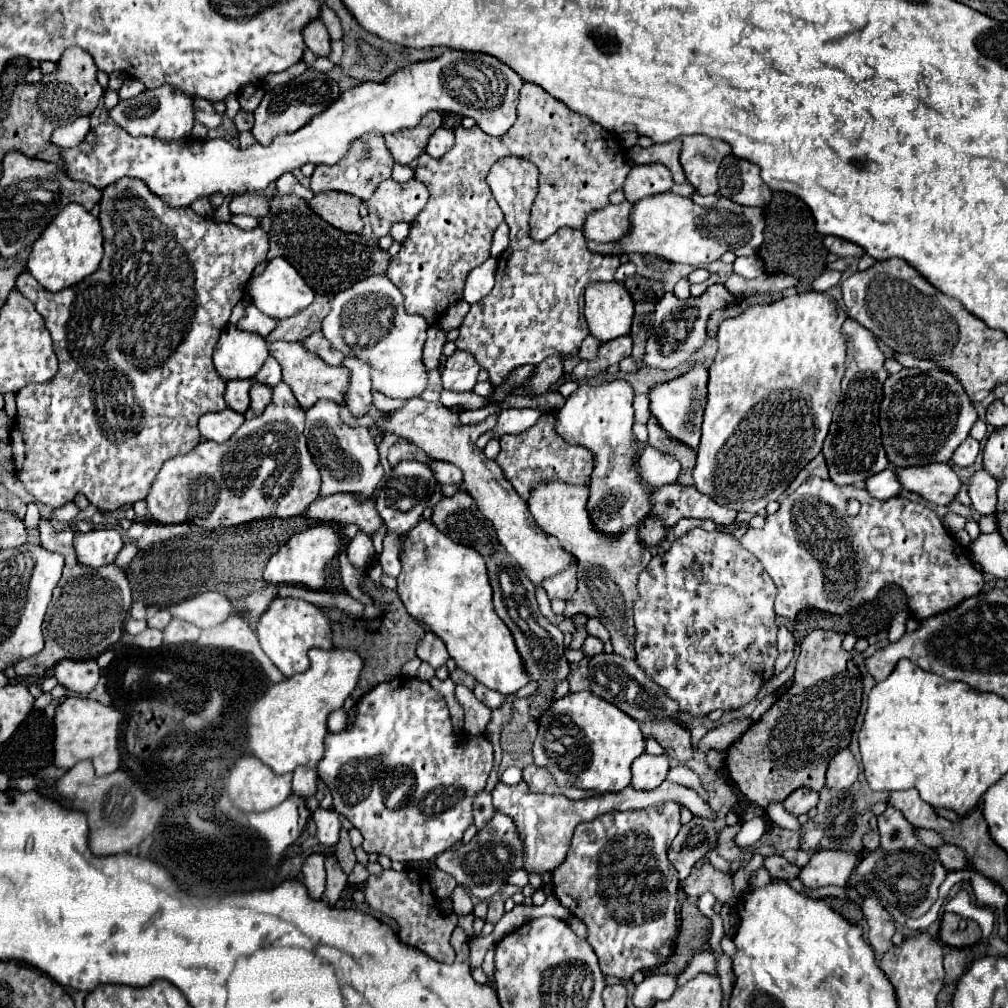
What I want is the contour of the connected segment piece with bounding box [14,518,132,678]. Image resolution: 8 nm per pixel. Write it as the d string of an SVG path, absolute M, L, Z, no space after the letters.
M44 518L40 520L40 542L42 542L42 546L46 550L62 554L66 560L66 566L64 566L64 574L62 574L56 590L54 590L48 614L44 618L42 632L44 632L46 644L38 654L20 660L14 666L18 676L44 678L54 670L54 666L60 660L98 658L114 642L118 642L122 636L122 628L124 628L126 616L128 616L130 606L132 606L132 594L130 594L130 584L126 580L126 574L116 564L108 564L102 568L82 566L76 558L72 536L74 536L72 530L56 532L48 520L44 520Z

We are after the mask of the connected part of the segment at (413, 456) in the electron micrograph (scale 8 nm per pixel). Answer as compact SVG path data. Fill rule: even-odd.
M398 442L390 448L390 454L388 454L388 460L390 460L390 466L396 466L404 460L414 460L414 462L428 462L428 454L424 454L418 446L412 446L410 442Z

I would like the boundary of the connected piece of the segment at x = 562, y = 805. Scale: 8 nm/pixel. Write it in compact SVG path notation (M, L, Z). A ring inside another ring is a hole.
M498 782L498 786L492 792L494 798L494 808L502 814L508 814L510 818L514 818L520 836L524 838L524 870L526 872L552 872L566 856L566 850L570 846L570 838L572 838L572 830L580 824L580 822L588 822L594 820L606 812L624 812L624 810L636 810L636 808L648 808L656 802L666 802L666 800L674 800L686 808L690 808L690 812L694 816L702 816L702 818L714 818L710 806L702 800L702 796L696 790L684 788L680 784L674 782L662 782L656 790L634 790L632 786L624 788L622 792L606 792L594 798L586 798L586 800L570 800L566 796L552 796L552 794L536 794L528 790L526 782L520 782L516 786L508 786L504 782Z

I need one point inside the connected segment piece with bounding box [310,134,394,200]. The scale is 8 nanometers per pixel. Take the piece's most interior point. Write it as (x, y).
(369, 163)

